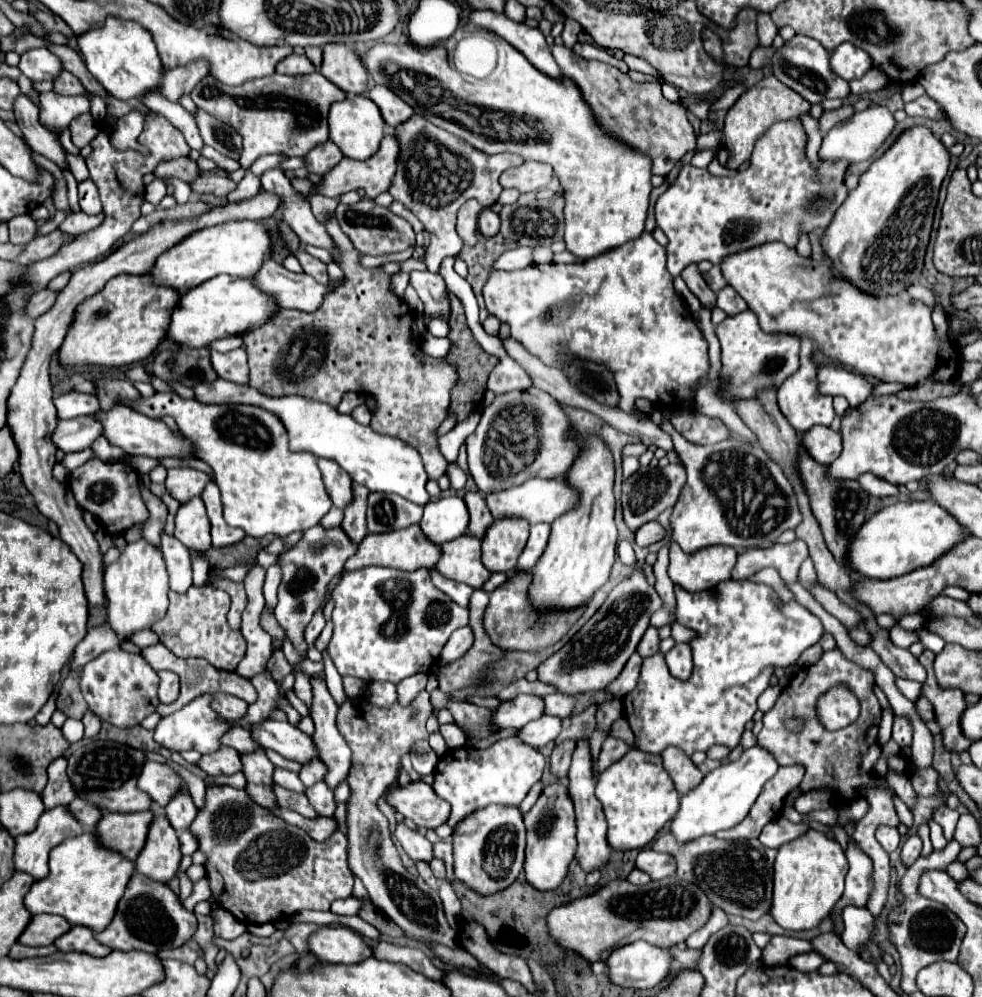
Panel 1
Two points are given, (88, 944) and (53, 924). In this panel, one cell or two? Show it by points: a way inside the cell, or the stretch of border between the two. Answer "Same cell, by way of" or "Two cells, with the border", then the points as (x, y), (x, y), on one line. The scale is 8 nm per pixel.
Two cells, with the border (55, 944), (56, 939), (58, 939), (58, 937), (61, 937), (62, 935), (64, 935), (64, 933), (70, 931), (71, 926)

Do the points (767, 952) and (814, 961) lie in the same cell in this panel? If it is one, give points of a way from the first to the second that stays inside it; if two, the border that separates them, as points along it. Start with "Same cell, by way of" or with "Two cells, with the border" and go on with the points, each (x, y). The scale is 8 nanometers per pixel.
Two cells, with the border (788, 963), (792, 957), (795, 957), (796, 955), (801, 955), (802, 953), (809, 953), (810, 951), (814, 950)

